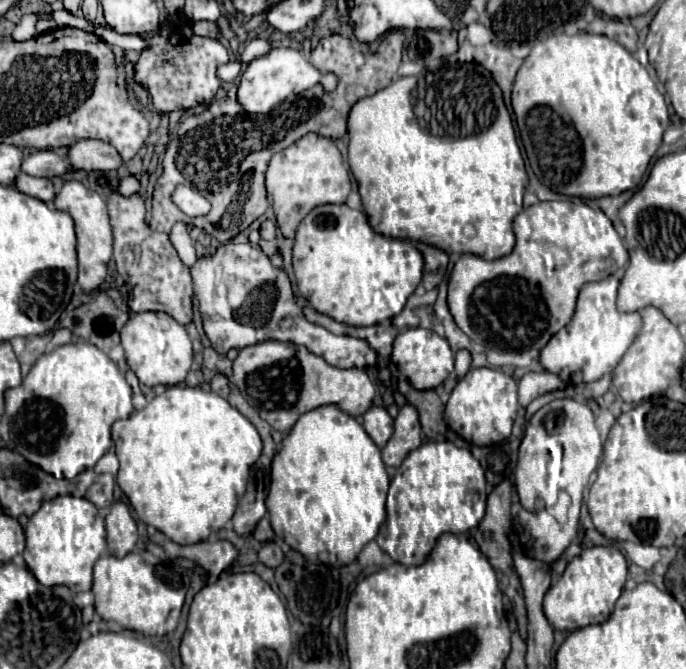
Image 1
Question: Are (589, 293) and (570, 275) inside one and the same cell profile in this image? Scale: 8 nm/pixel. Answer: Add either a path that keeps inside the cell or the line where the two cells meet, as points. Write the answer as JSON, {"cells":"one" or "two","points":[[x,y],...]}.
{"cells":"two","points":[[555,336],[556,332],[559,332],[565,325],[570,323],[575,312],[580,288],[584,284],[604,280],[608,276],[616,276],[620,282]]}

